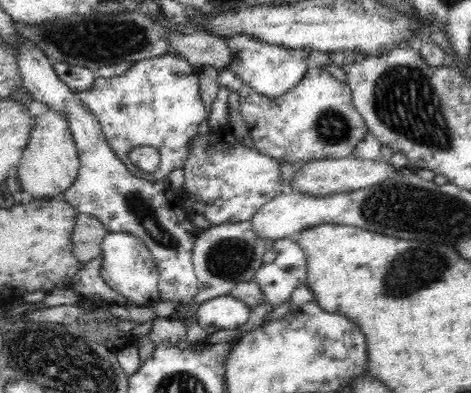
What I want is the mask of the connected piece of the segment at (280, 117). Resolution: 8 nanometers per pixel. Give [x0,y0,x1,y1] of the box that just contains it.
[238,67,368,164]

